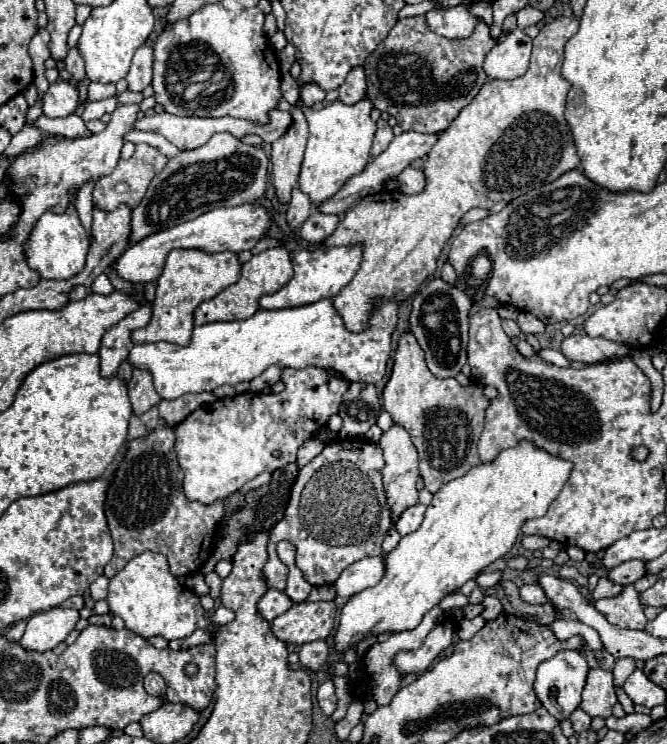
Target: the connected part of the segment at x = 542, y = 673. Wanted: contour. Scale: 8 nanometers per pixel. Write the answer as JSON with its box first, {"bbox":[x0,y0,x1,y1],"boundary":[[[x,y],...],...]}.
{"bbox":[535,650,587,722],"boundary":[[[561,650],[551,660],[545,660],[537,668],[537,680],[535,680],[535,694],[541,700],[541,704],[547,708],[551,716],[555,716],[559,722],[567,720],[575,708],[581,704],[581,692],[587,678],[587,662],[585,658],[575,650]]]}

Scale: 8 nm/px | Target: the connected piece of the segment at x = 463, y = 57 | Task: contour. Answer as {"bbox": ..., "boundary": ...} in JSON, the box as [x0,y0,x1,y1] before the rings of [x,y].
{"bbox":[363,16,495,134],"boundary":[[[423,16],[399,20],[363,64],[367,98],[375,108],[393,116],[405,132],[439,134],[489,80],[483,70],[483,60],[493,46],[495,40],[489,38],[489,26],[483,24],[483,20],[477,22],[477,28],[469,38],[459,42],[433,34]]]}

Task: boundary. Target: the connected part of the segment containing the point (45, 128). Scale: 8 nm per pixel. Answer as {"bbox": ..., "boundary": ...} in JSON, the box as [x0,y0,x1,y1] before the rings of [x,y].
{"bbox":[35,114,89,138],"boundary":[[[41,114],[37,120],[35,120],[35,126],[43,132],[43,134],[63,134],[67,138],[75,138],[75,136],[89,136],[89,130],[85,128],[85,122],[71,114],[71,116],[65,116],[65,118],[49,118],[45,114]]]}

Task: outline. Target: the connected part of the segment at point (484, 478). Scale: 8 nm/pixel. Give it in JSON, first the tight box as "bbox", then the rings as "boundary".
{"bbox":[335,440,573,652],"boundary":[[[521,440],[517,446],[501,450],[493,462],[477,464],[465,476],[443,484],[427,506],[421,528],[403,536],[397,548],[385,558],[385,578],[377,586],[351,596],[351,600],[343,606],[339,630],[335,634],[337,650],[345,652],[347,646],[355,646],[367,634],[403,632],[415,628],[423,614],[437,606],[443,596],[455,592],[461,584],[475,578],[481,568],[489,566],[513,548],[521,526],[527,520],[539,518],[547,512],[549,504],[557,498],[569,480],[571,468],[573,464],[569,460],[557,458],[543,448],[537,448],[531,440]]]}

